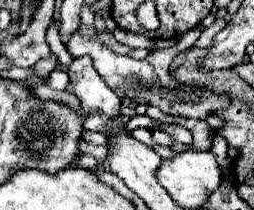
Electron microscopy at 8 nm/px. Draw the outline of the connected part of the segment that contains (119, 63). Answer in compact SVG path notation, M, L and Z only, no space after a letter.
M198 25L194 31L188 31L186 35L180 37L180 41L170 47L170 49L156 49L156 51L150 51L146 59L132 59L132 57L122 57L122 55L116 55L112 53L108 47L104 47L102 43L98 43L96 39L88 39L86 35L82 35L80 31L76 31L68 43L68 51L72 57L82 57L82 55L90 55L94 59L94 67L96 71L100 73L100 77L106 81L106 85L118 95L118 97L128 97L132 103L140 105L140 103L146 103L146 105L156 105L160 111L164 111L166 115L172 115L172 117L186 117L186 119L206 119L222 109L226 109L230 103L230 97L226 95L218 95L210 89L204 89L204 87L198 87L198 85L184 85L184 83L178 83L174 81L174 77L170 75L168 67L172 63L172 51L184 51L188 47L192 47L198 37L200 37L200 31L202 31L202 25Z

